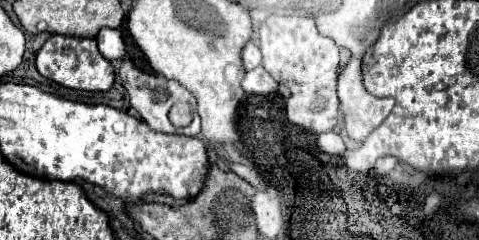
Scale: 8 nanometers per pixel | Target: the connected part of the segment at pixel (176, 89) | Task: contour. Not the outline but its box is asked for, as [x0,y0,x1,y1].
[119,59,201,137]

